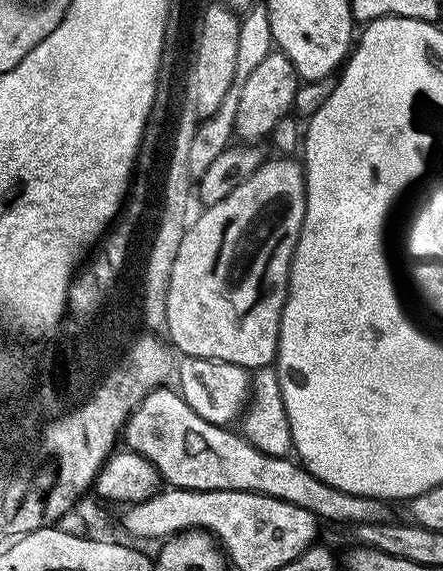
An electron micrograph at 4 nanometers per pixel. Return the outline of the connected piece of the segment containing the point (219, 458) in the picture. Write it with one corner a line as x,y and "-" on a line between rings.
174,387
155,388
133,410
127,423
123,425
121,440
132,452
141,454
153,464
160,477
172,488
188,488
194,492
216,492
217,490
233,490
234,492
256,492
269,498
281,498
281,502
293,502
293,506
301,506
301,510
309,510
316,518
332,520
335,524
350,526
359,523
381,523
392,519
386,503
375,500
372,496
349,494
345,490
337,490
325,482
318,480
302,464
287,456
270,456
254,448
238,431
230,432
230,427
207,422
201,415
194,413
183,401

